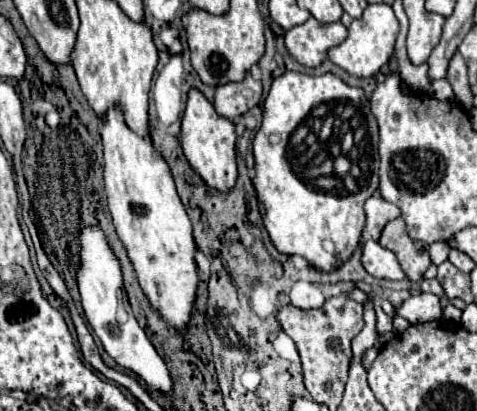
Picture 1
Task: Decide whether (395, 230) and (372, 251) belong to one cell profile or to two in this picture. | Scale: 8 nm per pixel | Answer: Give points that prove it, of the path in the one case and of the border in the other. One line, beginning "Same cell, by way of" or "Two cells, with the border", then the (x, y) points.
Two cells, with the border (379, 241), (383, 248), (387, 248), (387, 250), (391, 250), (395, 254), (405, 273), (406, 280)

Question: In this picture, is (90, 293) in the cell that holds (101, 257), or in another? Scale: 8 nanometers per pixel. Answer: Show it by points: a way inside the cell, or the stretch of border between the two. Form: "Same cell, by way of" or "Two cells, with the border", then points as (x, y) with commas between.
Same cell, by way of (93, 275)

